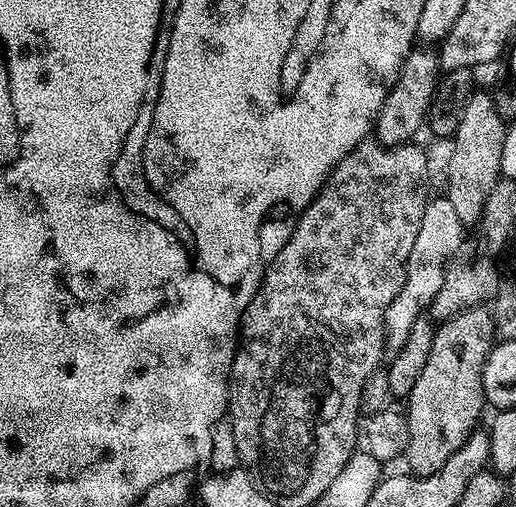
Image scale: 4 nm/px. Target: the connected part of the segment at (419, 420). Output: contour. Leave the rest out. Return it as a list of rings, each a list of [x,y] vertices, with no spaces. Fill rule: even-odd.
[[[484,307],[470,308],[461,315],[454,316],[452,320],[440,323],[435,329],[433,338],[433,350],[429,350],[429,362],[425,362],[425,370],[421,370],[421,378],[417,378],[417,386],[405,397],[405,415],[409,428],[409,440],[405,461],[412,473],[417,476],[428,476],[445,462],[476,431],[475,419],[485,409],[485,397],[483,394],[483,367],[487,361],[487,355],[491,352],[497,337],[495,331],[495,317]]]

